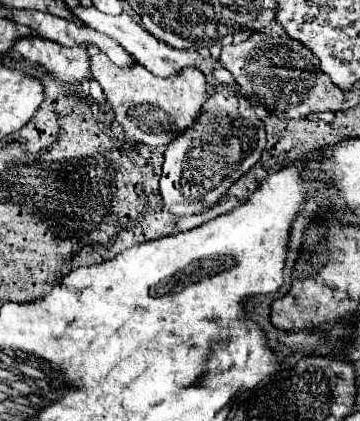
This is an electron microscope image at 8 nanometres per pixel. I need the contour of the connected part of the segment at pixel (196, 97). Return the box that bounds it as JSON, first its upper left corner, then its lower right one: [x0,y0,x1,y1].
[88,47,208,147]

